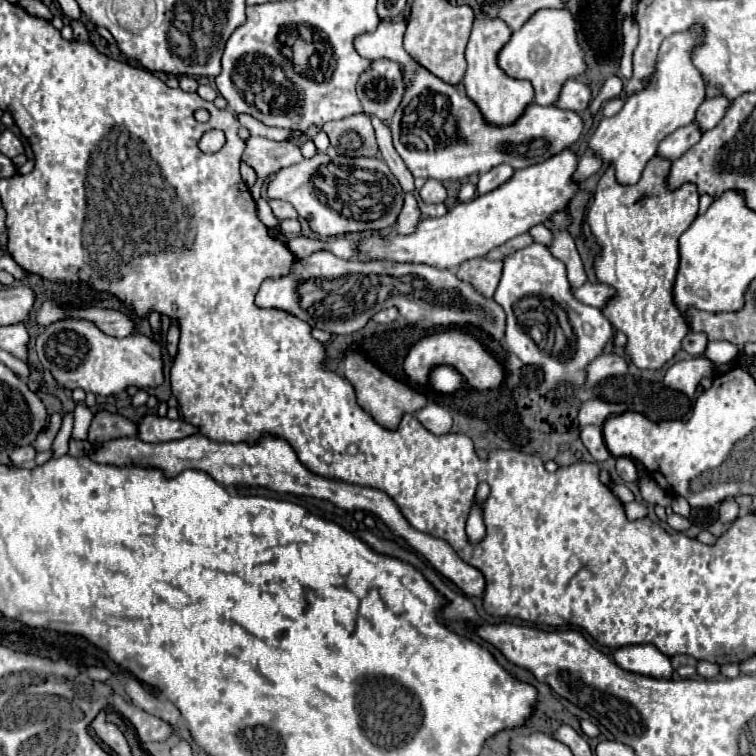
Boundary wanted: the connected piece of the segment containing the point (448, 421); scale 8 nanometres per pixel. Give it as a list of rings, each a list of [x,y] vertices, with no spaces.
[[[428,403],[428,405],[422,407],[414,417],[416,417],[430,433],[434,433],[434,435],[446,435],[446,433],[450,431],[450,427],[452,427],[452,417],[450,417],[450,413],[448,413],[444,407],[436,405],[436,403]]]

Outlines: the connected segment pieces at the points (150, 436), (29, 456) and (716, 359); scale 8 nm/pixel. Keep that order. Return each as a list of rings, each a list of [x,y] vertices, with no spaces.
[[[142,415],[138,421],[138,439],[146,443],[174,441],[174,439],[182,439],[194,433],[196,433],[196,427],[184,423],[182,419],[172,421],[160,415]]]
[[[20,447],[20,449],[14,449],[10,453],[12,465],[16,465],[16,467],[32,467],[34,465],[34,457],[36,457],[36,449],[34,447]]]
[[[716,341],[716,343],[708,343],[704,357],[708,357],[712,363],[730,363],[734,357],[738,355],[736,345],[728,343],[728,341]]]

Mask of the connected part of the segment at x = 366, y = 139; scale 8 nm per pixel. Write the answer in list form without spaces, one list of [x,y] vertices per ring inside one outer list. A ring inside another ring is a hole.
[[[352,115],[340,121],[328,121],[322,127],[336,149],[344,157],[376,157],[378,145],[368,115]]]

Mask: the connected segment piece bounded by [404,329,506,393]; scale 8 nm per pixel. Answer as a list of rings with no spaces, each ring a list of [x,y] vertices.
[[[448,329],[448,331],[440,331],[440,333],[432,333],[422,337],[406,355],[404,359],[404,371],[406,375],[418,383],[418,385],[426,385],[430,371],[438,365],[448,365],[454,367],[462,377],[464,377],[464,385],[468,391],[490,391],[490,389],[498,389],[504,381],[506,381],[506,371],[504,367],[498,363],[496,357],[492,357],[470,333],[464,333],[460,329]]]

